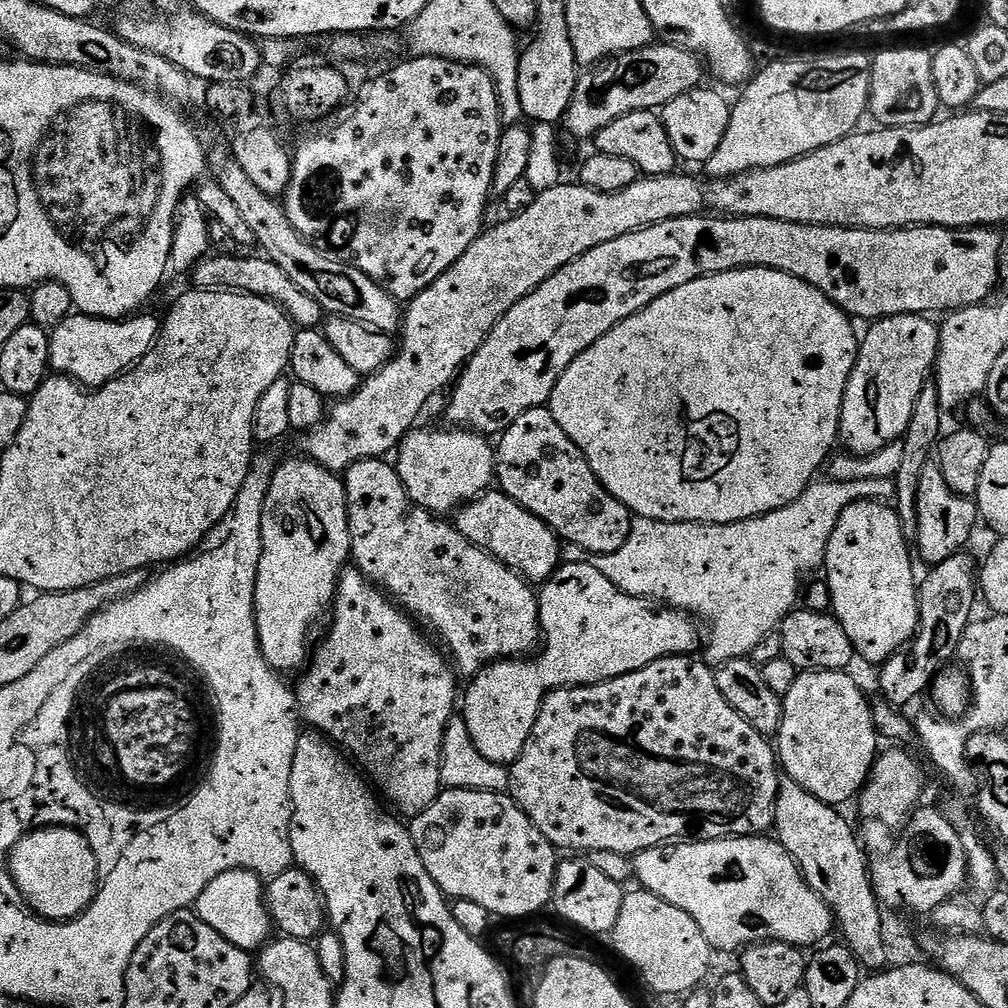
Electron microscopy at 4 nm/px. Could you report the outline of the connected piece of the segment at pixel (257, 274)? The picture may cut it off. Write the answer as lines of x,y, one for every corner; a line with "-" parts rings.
240,254
244,256
215,256
209,255
200,261
190,273
197,289
206,292
219,292
227,289
229,292
247,292
249,296
257,296
263,300
274,302
287,314
297,329
319,329
322,324
322,309
310,294
298,290
290,277
273,260
260,254

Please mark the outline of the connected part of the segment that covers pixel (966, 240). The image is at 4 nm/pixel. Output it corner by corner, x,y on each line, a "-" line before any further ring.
697,214
674,218
673,220
663,220
657,224
650,225
649,228
640,228
637,232
627,232
622,234
622,238
614,238
614,242
602,242
602,246
594,246
594,250
579,256
573,264
562,266
562,270
550,274
550,278
546,278
546,282
542,282
542,286
538,286
530,294
526,294
526,298
522,298
522,302
517,302
516,305
510,306
510,310
506,310
506,314
498,322
498,326
494,326
494,330
490,330
486,342
482,342
480,349
468,361
466,370
459,373
458,379
451,389
451,392
453,392
452,401
448,404
448,416
453,420
451,423
459,426
461,429
481,434
491,434
490,432
503,434
522,414
526,414
535,408
545,407
551,401
552,391
558,382
558,378
562,378
562,374
568,369
570,362
574,362
574,358
578,358
590,346
594,346
594,342
598,342
598,338
602,338
610,329
618,326
618,322
638,314
646,306
650,306
650,302
662,298
662,294
666,294
670,290
678,290
678,286
686,286
686,282
694,282
703,276
713,276
719,272
729,272
735,268
769,268
770,270
785,272
794,278
802,278
802,282
822,290
822,294
826,294
826,298
830,298
830,302
837,304
839,308
848,313
849,317
857,318
856,316
861,316
864,322
884,320
888,316
936,314
932,312
947,314
949,312
975,309
977,306
983,305
980,303
995,290
996,283
1000,280
1000,255
1004,252
1004,240
996,232
999,231
992,226
985,226
983,228
930,228
927,226
917,226
915,228
894,228
891,230
881,230
878,228
831,228
825,224
799,224
798,222
782,222
774,218
758,218
757,216
721,218
716,214

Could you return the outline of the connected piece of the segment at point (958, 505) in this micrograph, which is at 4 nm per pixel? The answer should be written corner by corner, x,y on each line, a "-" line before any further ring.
929,462
924,465
921,482
918,484
917,528
914,537
914,548
919,559
921,556
928,566
935,566
946,562
946,558
965,551
976,524
978,525
978,509
975,499
954,494
954,490
946,486
946,478
942,478
939,463

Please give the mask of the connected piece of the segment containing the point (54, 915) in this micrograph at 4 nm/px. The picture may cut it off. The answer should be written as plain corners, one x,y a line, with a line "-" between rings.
53,826
33,830
27,836
23,836
16,843
16,848
12,852
10,871
12,881
15,882
16,888
30,905
32,912
47,921
67,922
75,920
92,904
99,889
100,865
98,860
91,846
85,843
84,833
74,828

